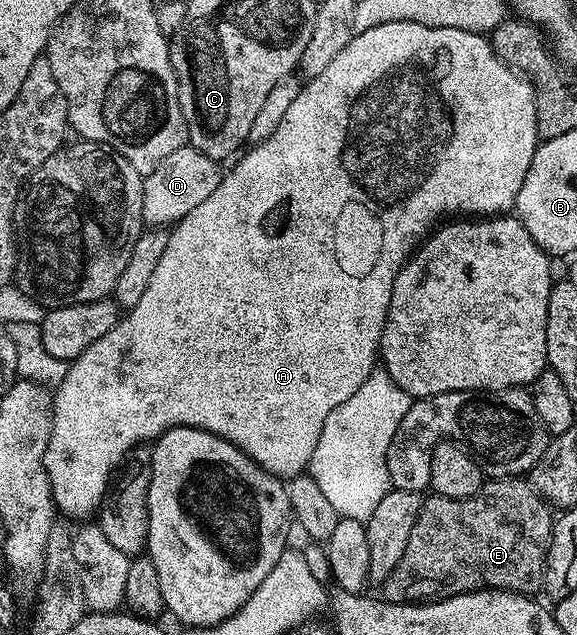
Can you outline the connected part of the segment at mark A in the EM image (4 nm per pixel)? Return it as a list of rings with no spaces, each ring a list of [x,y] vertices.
[[[404,21],[380,23],[379,26],[373,26],[371,30],[355,33],[353,39],[344,47],[344,51],[340,51],[340,55],[336,55],[336,59],[332,59],[332,63],[328,63],[328,67],[324,67],[324,71],[320,71],[320,75],[309,78],[305,84],[299,88],[296,99],[292,99],[292,107],[288,107],[288,111],[284,111],[284,119],[280,119],[280,127],[276,127],[276,131],[272,131],[272,135],[268,135],[268,139],[251,144],[237,158],[239,161],[230,170],[227,168],[223,172],[222,181],[216,187],[216,191],[212,191],[212,195],[208,195],[208,199],[204,199],[204,203],[200,203],[200,207],[188,211],[188,215],[184,215],[184,219],[177,221],[170,229],[168,247],[164,247],[164,255],[160,255],[160,263],[156,263],[156,271],[152,271],[152,279],[149,281],[143,297],[140,298],[140,303],[136,303],[136,307],[132,307],[119,320],[118,324],[112,327],[112,331],[108,331],[108,335],[96,339],[96,343],[92,343],[92,347],[88,347],[88,351],[84,351],[75,361],[69,362],[67,374],[64,375],[62,383],[52,393],[50,438],[44,455],[44,463],[50,480],[50,490],[54,496],[54,504],[59,514],[67,513],[70,517],[82,517],[78,519],[89,518],[86,516],[90,512],[91,516],[101,506],[102,498],[105,497],[116,470],[127,460],[130,450],[140,444],[153,442],[162,434],[167,433],[169,429],[174,429],[178,425],[203,429],[212,435],[224,438],[228,443],[242,449],[244,455],[251,457],[261,469],[268,471],[273,477],[289,479],[305,474],[312,459],[312,451],[316,451],[316,443],[320,443],[320,431],[324,431],[324,422],[327,421],[328,415],[332,415],[332,411],[336,411],[336,407],[340,407],[340,403],[348,403],[348,399],[352,399],[352,395],[356,395],[356,391],[360,391],[364,379],[368,379],[368,375],[374,372],[376,362],[380,357],[378,344],[384,331],[386,312],[388,311],[388,303],[392,299],[392,287],[396,275],[406,264],[412,251],[417,250],[423,238],[439,224],[438,216],[441,213],[454,213],[450,215],[506,215],[514,209],[516,195],[520,195],[524,175],[528,175],[528,167],[532,163],[534,153],[538,150],[540,144],[538,120],[536,119],[536,99],[534,98],[535,91],[534,86],[530,84],[529,77],[515,71],[505,61],[498,58],[498,52],[490,45],[489,36],[472,30],[457,29],[456,27],[426,27],[421,23]]]

